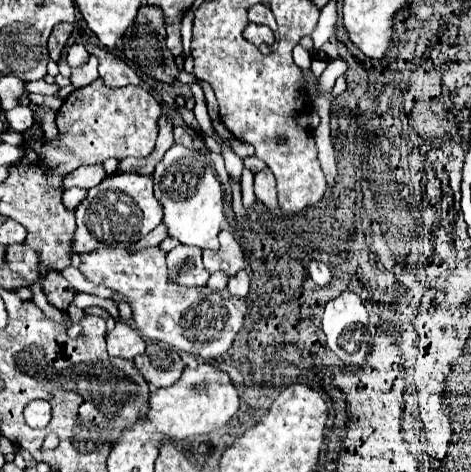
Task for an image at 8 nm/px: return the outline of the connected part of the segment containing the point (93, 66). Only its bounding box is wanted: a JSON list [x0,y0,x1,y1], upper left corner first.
[70,55,98,88]

